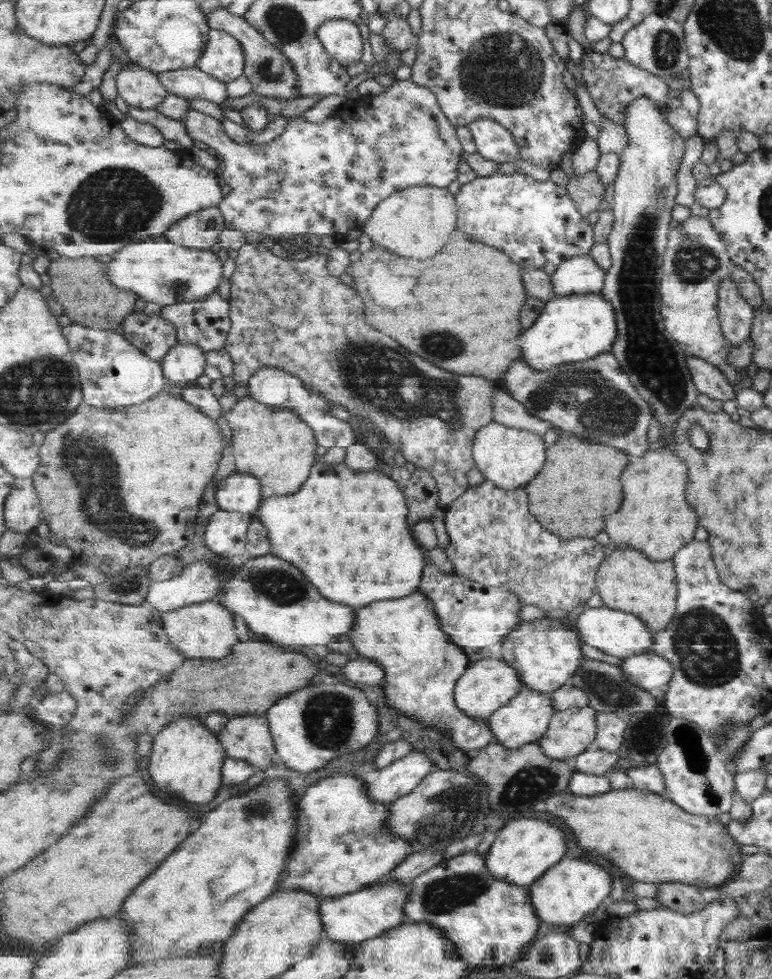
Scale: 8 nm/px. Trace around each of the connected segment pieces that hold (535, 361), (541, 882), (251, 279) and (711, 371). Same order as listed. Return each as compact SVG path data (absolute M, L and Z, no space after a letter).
M600 293L557 295L546 303L535 324L519 338L522 356L535 370L551 370L611 351L618 336L615 311Z
M567 855L558 865L551 867L541 878L529 886L533 906L538 917L545 923L557 926L573 927L601 905L608 902L613 890L613 876L601 868L598 862L583 862L583 856L577 860Z
M247 244L242 249L238 250L238 256L235 258L236 267L230 277L230 317L232 318L232 329L230 330L230 337L224 349L231 355L235 365L234 381L236 385L245 384L250 387L251 379L258 370L264 366L271 368L280 368L287 373L295 375L302 379L303 384L315 392L320 392L321 396L332 405L340 405L348 409L352 417L363 418L369 420L375 425L375 431L384 435L386 442L392 447L399 448L402 456L411 462L416 468L426 468L437 481L439 489L440 504L443 508L447 508L453 501L458 500L470 488L467 482L467 474L471 468L476 467L474 459L474 442L477 433L487 425L494 421L494 406L492 406L492 398L495 391L501 388L501 382L489 381L484 377L477 376L461 376L461 374L451 374L431 362L427 362L425 358L413 354L413 352L405 352L405 348L393 340L391 336L375 330L371 324L365 322L365 302L364 298L359 296L358 290L353 286L343 284L338 276L330 273L327 268L328 255L318 254L310 255L302 260L293 260L291 257L281 258L273 256L269 250L266 250L261 245Z
M686 354L695 390L713 400L733 400L736 392L731 389L725 376L702 358Z

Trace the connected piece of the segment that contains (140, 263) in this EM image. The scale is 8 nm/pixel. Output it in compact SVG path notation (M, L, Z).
M141 242L125 246L119 254L114 254L106 268L109 280L123 290L132 290L146 302L155 302L163 307L177 303L195 302L203 300L213 294L223 278L223 262L219 256L209 249L193 249L181 246L178 243L168 242Z

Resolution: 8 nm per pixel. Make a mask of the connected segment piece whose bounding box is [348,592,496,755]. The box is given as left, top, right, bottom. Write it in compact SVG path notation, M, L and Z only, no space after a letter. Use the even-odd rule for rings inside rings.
M415 592L403 599L378 601L368 607L357 609L354 628L348 636L359 656L370 658L384 666L385 678L381 685L387 704L396 708L398 713L407 716L411 721L421 722L426 728L434 728L448 734L454 745L467 755L475 754L491 742L495 742L496 738L489 726L489 720L467 717L453 698L457 680L471 664L470 656L449 639L449 635L442 629L431 599L427 599L423 593Z

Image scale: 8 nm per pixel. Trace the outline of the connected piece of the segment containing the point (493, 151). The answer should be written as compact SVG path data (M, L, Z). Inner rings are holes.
M477 118L468 128L478 146L478 153L495 163L514 163L521 158L515 136L493 118Z

